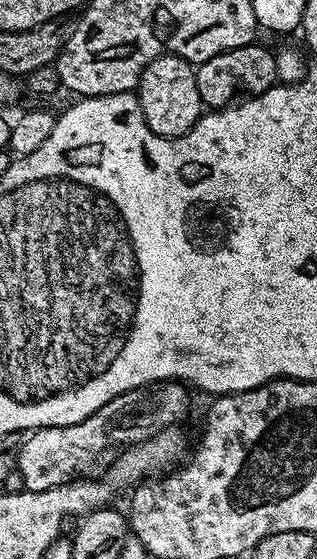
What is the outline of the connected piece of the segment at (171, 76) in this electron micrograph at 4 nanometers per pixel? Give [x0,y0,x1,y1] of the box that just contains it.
[137,54,205,139]

